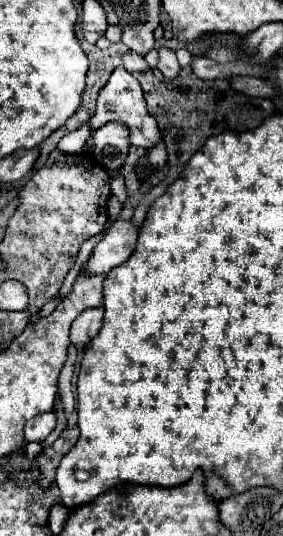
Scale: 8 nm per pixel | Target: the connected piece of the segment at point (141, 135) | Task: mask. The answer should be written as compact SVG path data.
M118 67L112 73L110 81L106 83L106 87L100 91L96 113L90 119L90 133L94 133L98 127L102 127L102 125L106 125L110 121L126 123L130 127L130 143L136 145L136 147L142 147L146 151L152 149L162 139L156 119L146 111L146 101L144 101L144 93L142 93L140 83L124 67Z

